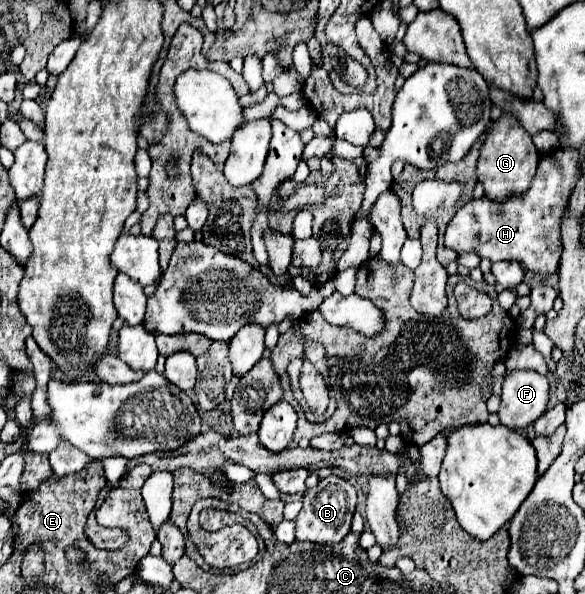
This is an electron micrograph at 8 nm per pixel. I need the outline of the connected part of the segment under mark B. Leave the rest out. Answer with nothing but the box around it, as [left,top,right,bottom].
[296,476,356,544]

